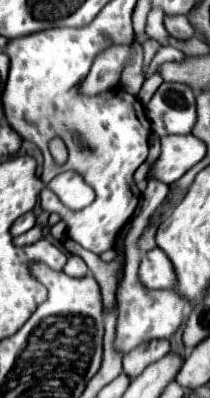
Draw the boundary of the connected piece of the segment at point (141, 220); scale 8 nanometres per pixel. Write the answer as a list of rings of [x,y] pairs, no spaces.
[[[151,133],[149,137],[149,157],[147,157],[147,165],[149,165],[149,175],[147,175],[147,191],[141,195],[141,201],[135,209],[135,215],[131,219],[131,229],[125,237],[125,269],[123,269],[123,281],[117,289],[117,333],[115,333],[115,341],[113,347],[115,351],[119,351],[121,355],[127,355],[129,351],[133,351],[135,347],[139,347],[141,343],[149,343],[153,339],[167,339],[171,333],[175,333],[183,321],[183,311],[185,305],[183,301],[179,301],[179,297],[175,297],[171,293],[171,289],[161,289],[161,291],[149,291],[143,289],[143,285],[139,285],[139,281],[135,281],[135,273],[139,267],[139,237],[143,233],[143,229],[147,227],[147,221],[151,219],[151,213],[155,213],[155,209],[161,205],[163,197],[167,197],[169,193],[169,185],[159,181],[153,175],[153,167],[157,163],[161,155],[161,137],[157,133]]]

